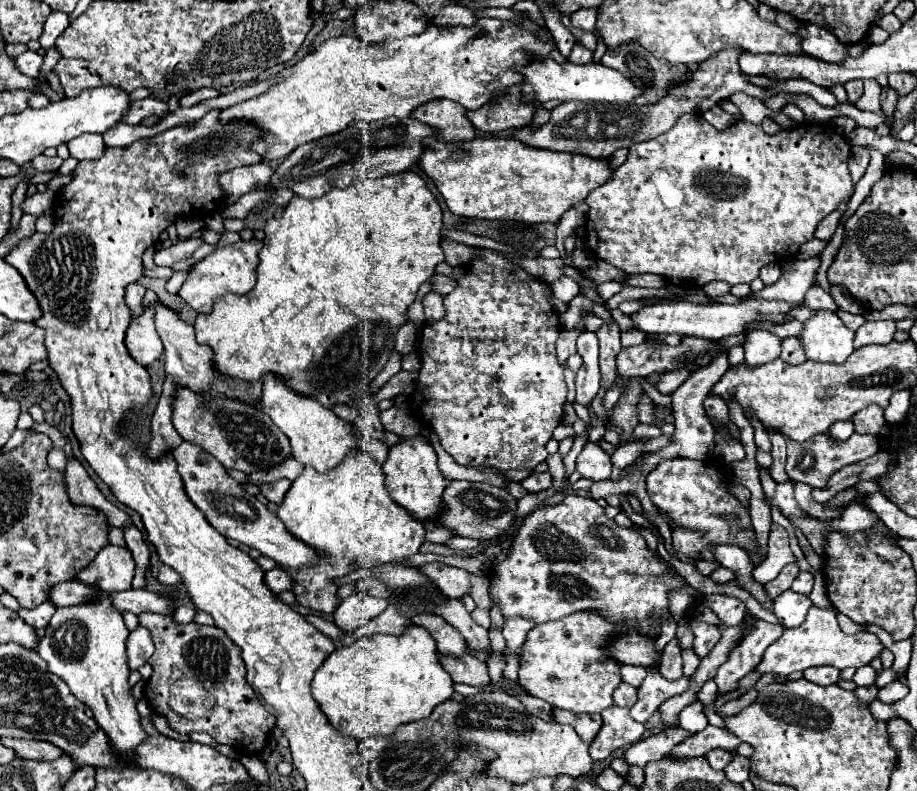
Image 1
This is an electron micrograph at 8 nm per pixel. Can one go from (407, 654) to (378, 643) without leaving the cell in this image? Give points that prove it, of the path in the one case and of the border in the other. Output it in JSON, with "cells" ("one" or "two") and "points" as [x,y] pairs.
{"cells":"one","points":[[393,654]]}

